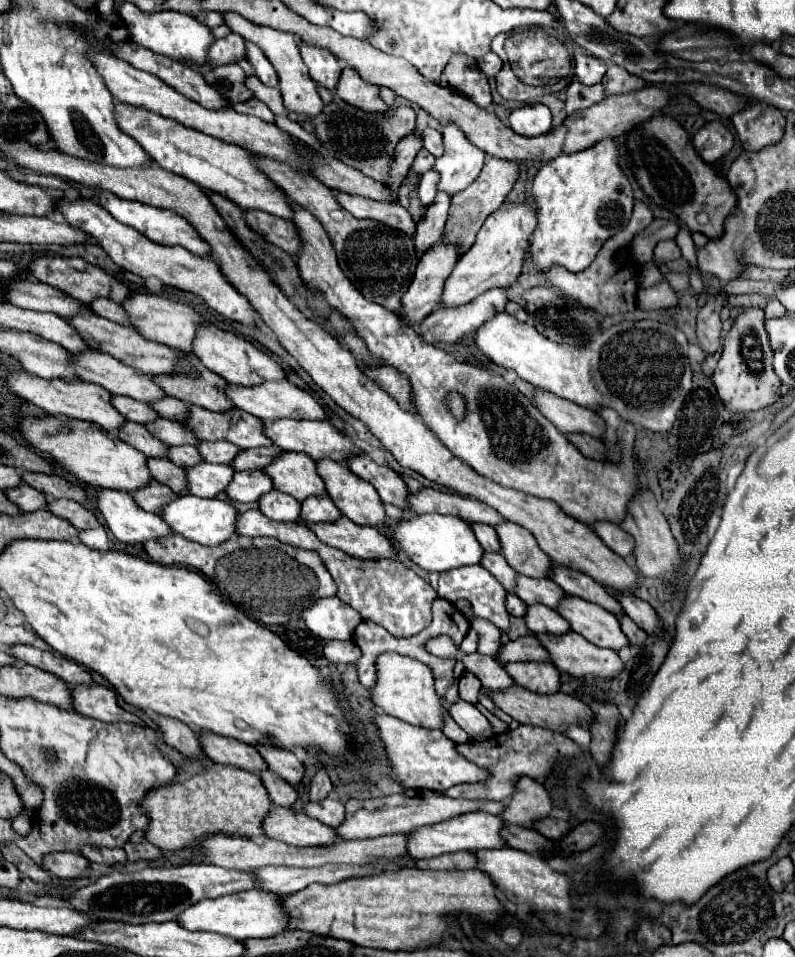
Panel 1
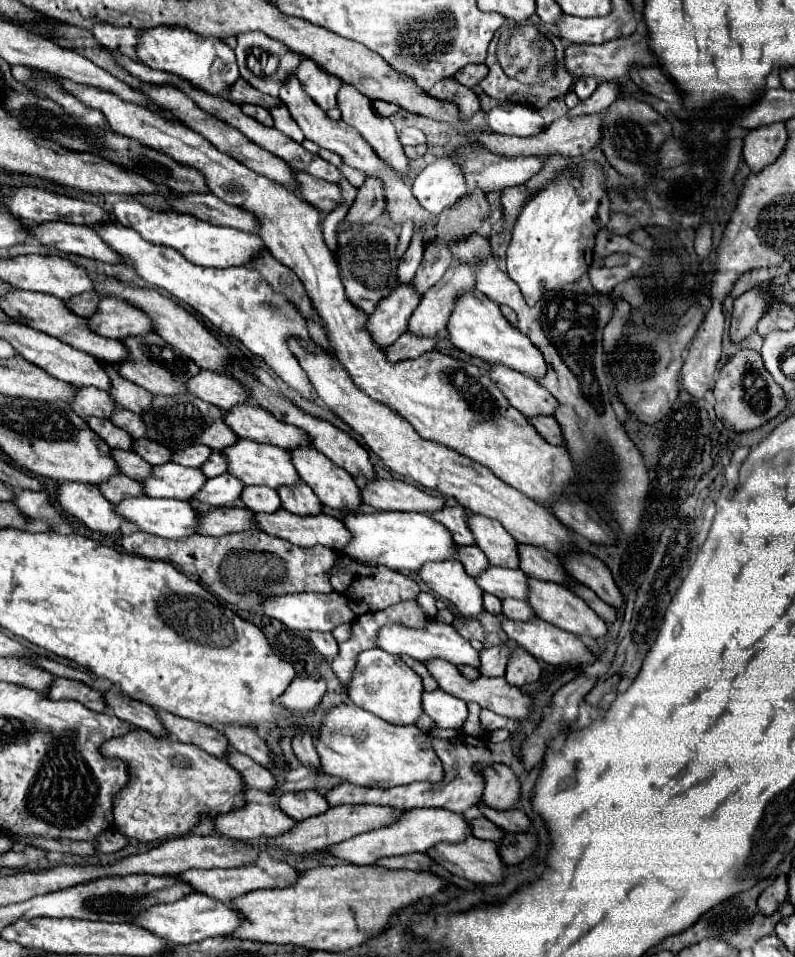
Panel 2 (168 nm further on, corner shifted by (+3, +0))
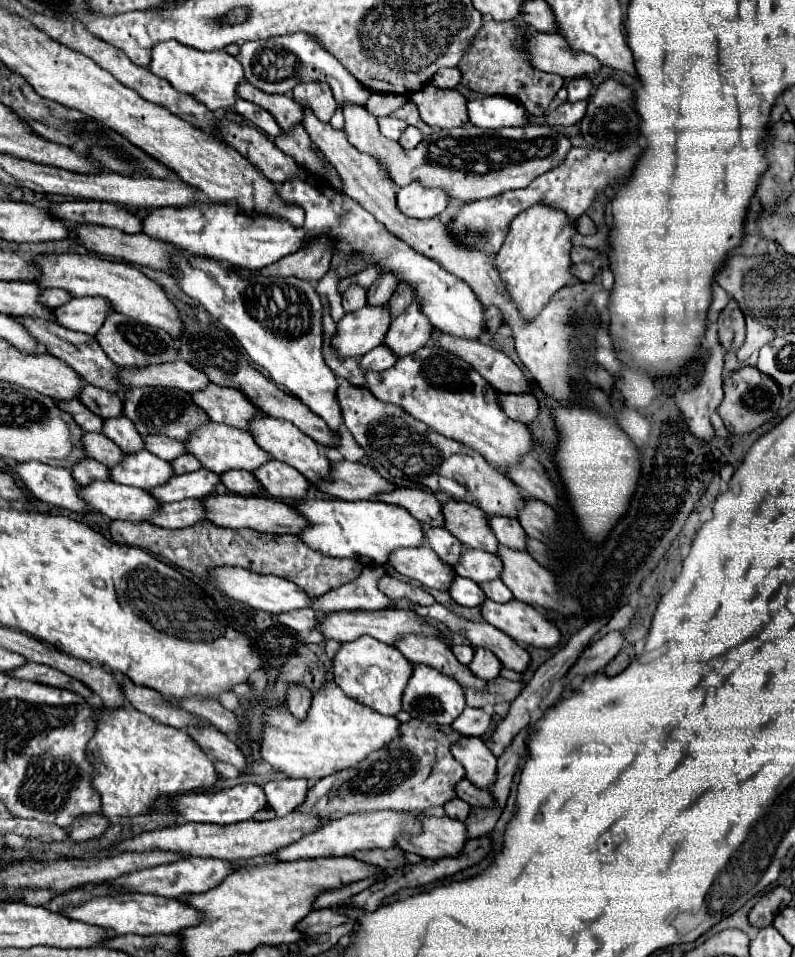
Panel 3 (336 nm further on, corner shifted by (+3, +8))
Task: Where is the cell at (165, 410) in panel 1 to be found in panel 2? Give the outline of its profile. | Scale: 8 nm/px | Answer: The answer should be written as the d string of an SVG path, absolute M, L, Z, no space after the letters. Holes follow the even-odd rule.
M104 363L104 367L108 367L108 375L112 375L112 399L116 401L116 405L134 411L134 413L144 413L150 407L152 395L148 391L144 391L142 387L136 387L132 383L128 383L126 379L122 379L118 375L118 371L112 367L112 363Z

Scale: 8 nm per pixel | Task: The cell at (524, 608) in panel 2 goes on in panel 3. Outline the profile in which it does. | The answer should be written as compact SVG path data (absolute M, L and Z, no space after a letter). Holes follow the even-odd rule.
M498 579L496 581L488 581L488 583L480 583L480 587L486 593L486 597L496 601L496 603L508 603L508 601L514 599L512 591L508 591L508 587Z

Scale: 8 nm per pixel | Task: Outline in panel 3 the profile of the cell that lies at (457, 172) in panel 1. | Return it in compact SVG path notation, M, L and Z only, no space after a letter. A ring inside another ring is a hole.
M412 181L406 187L398 189L398 207L404 215L416 219L428 219L440 215L448 203L450 195L438 187L424 187L418 181Z

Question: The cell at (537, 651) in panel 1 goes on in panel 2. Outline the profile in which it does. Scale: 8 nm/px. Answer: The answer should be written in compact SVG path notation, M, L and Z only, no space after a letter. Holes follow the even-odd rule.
M508 641L504 645L496 645L496 647L488 647L480 651L480 675L484 677L504 677L504 667L508 663L510 657L510 647L518 647L516 643Z

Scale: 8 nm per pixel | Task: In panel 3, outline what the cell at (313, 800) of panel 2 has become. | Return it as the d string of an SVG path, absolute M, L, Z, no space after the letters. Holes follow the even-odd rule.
M278 779L264 785L268 805L276 811L278 817L288 815L306 801L308 781L306 779Z

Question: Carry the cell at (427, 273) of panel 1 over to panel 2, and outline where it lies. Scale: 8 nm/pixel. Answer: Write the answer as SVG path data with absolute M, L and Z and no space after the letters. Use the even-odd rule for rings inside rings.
M412 285L396 287L378 303L376 311L368 315L366 331L372 335L372 341L382 349L392 345L406 331L408 319L418 303L420 295L412 289Z

